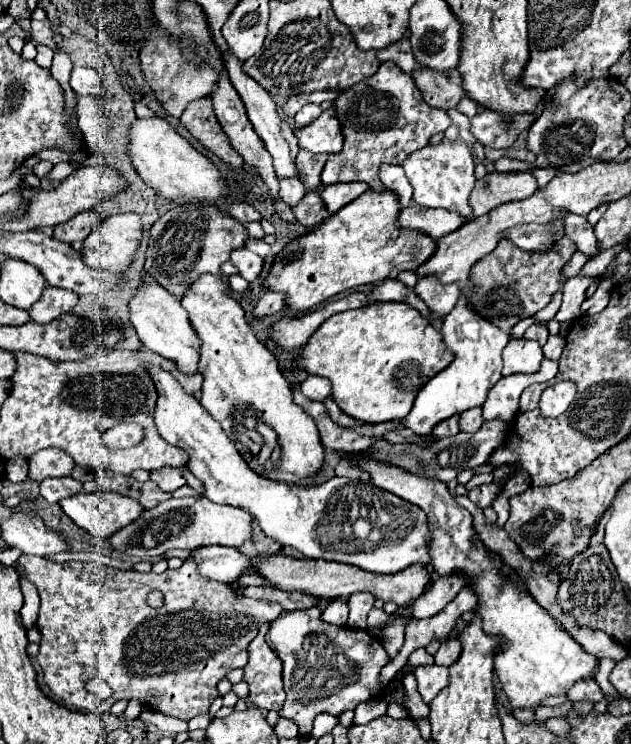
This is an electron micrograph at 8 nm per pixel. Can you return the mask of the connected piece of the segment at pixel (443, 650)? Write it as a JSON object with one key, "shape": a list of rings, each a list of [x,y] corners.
{"shape":[[[449,637],[449,641],[443,641],[443,643],[441,643],[441,647],[439,647],[439,651],[433,655],[433,659],[435,659],[437,665],[445,665],[445,667],[449,667],[451,663],[457,661],[459,653],[461,653],[461,645],[459,645],[459,641],[457,641],[455,637]]]}

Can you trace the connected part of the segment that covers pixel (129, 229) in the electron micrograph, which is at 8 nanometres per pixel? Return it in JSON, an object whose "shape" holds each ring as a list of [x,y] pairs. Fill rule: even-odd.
{"shape":[[[135,213],[115,215],[99,223],[83,245],[87,265],[111,273],[121,273],[135,259],[141,241],[141,221]]]}

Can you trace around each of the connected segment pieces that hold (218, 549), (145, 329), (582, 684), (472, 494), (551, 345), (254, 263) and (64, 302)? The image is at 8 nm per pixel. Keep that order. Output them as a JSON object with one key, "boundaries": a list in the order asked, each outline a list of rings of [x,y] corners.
{"boundaries":[[[[221,545],[191,549],[187,559],[197,565],[197,571],[201,571],[203,577],[215,579],[227,585],[231,585],[237,577],[247,573],[251,567],[251,561],[243,557],[237,549],[221,547]]],[[[145,277],[129,301],[129,315],[139,335],[139,341],[147,349],[155,351],[161,357],[175,361],[183,373],[197,373],[199,339],[189,323],[187,311],[181,307],[179,299],[173,297],[163,285],[157,285],[157,281],[153,281],[151,277]]],[[[581,679],[577,681],[571,689],[569,689],[569,695],[567,695],[573,703],[577,701],[591,701],[591,703],[599,703],[603,701],[603,693],[601,693],[601,687],[595,683],[595,679]]],[[[491,483],[491,485],[479,485],[479,487],[471,489],[471,491],[467,493],[467,497],[469,497],[479,509],[485,509],[485,507],[489,507],[489,505],[493,503],[497,491],[499,491],[499,485],[497,485],[497,483]]],[[[549,335],[549,341],[543,345],[543,355],[547,359],[559,361],[559,357],[563,353],[563,347],[565,347],[565,339],[561,335]]],[[[245,247],[241,249],[233,249],[229,261],[239,269],[239,275],[243,279],[247,279],[249,283],[253,279],[257,279],[257,275],[261,273],[261,267],[263,267],[263,259],[251,251],[247,251]]],[[[51,285],[45,287],[41,299],[29,311],[31,319],[37,323],[49,323],[65,313],[69,313],[79,301],[79,295],[69,289],[53,289]]]]}

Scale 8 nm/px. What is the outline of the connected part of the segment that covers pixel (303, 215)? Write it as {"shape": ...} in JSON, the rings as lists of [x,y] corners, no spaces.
{"shape":[[[317,191],[305,193],[305,197],[295,207],[291,207],[291,209],[293,209],[295,219],[301,225],[305,225],[307,229],[317,227],[325,217],[329,217],[329,213],[325,211],[325,205],[323,205],[323,201],[321,201]]]}

